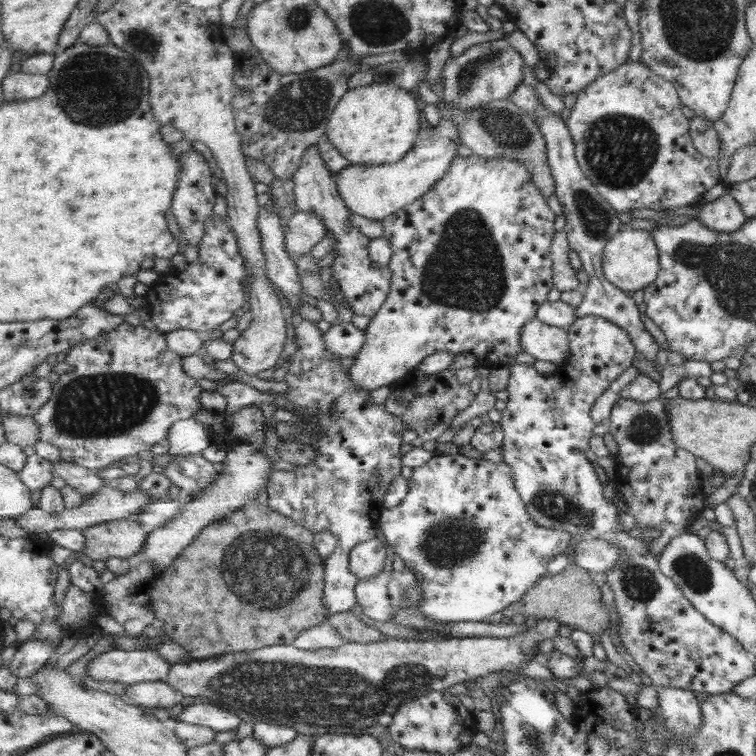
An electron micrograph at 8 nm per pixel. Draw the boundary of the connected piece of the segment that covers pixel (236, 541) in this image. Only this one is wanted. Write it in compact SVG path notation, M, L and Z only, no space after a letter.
M259 500L249 501L243 509L229 513L225 517L219 518L215 524L207 526L199 537L177 558L170 568L163 571L161 577L151 584L151 588L147 591L149 600L146 600L145 605L151 605L155 609L155 616L158 620L164 622L163 631L172 642L182 646L193 659L208 659L225 653L238 653L239 651L252 651L263 648L264 646L275 645L293 645L295 638L299 636L305 629L310 629L312 626L317 626L321 622L328 621L331 626L335 626L339 630L339 634L343 636L345 643L360 642L360 643L375 643L383 640L385 634L382 634L377 628L368 626L359 618L359 616L350 611L335 613L327 618L329 609L325 605L326 594L326 559L322 558L314 546L315 532L307 527L299 525L295 520L281 514L279 511L273 510L268 503L263 504Z

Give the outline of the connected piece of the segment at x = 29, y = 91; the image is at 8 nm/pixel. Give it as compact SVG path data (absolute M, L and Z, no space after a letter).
M18 71L6 76L3 83L4 98L8 102L31 100L43 97L51 86L47 74L33 74Z

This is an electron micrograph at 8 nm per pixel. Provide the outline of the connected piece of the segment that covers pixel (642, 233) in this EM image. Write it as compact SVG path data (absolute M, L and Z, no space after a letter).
M630 228L619 231L609 241L603 256L606 278L628 293L644 291L647 286L657 281L659 272L663 269L663 260L660 257L658 242L655 241L653 231Z

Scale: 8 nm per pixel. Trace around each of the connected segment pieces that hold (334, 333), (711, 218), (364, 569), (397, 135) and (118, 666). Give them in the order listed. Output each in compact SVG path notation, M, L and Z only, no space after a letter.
M343 322L333 325L325 334L327 351L331 351L342 357L359 354L367 343L366 330L357 328L353 322Z
M726 192L717 200L701 205L695 219L699 219L711 230L730 233L741 228L746 222L746 216L739 203Z
M376 537L371 541L356 545L350 556L351 570L360 579L377 576L383 572L387 564L387 546L386 542L381 542Z
M371 82L367 86L351 89L335 107L330 118L327 136L331 143L346 156L353 165L384 165L399 162L415 146L420 134L422 103L418 97L413 96L406 88L399 85Z
M156 649L103 652L87 666L87 675L97 681L117 681L131 685L141 682L166 681L173 664Z

